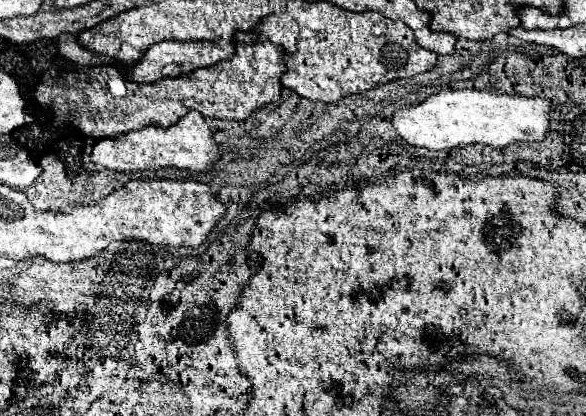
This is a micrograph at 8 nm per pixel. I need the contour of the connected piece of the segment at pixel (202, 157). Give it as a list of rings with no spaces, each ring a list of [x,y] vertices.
[[[190,109],[178,123],[170,127],[148,125],[144,129],[130,131],[124,137],[100,139],[96,141],[90,159],[92,163],[100,167],[120,171],[120,173],[130,173],[130,171],[140,171],[140,169],[160,169],[160,167],[212,173],[212,163],[220,159],[220,149],[214,143],[210,135],[210,127],[206,125],[204,117],[198,111]]]

